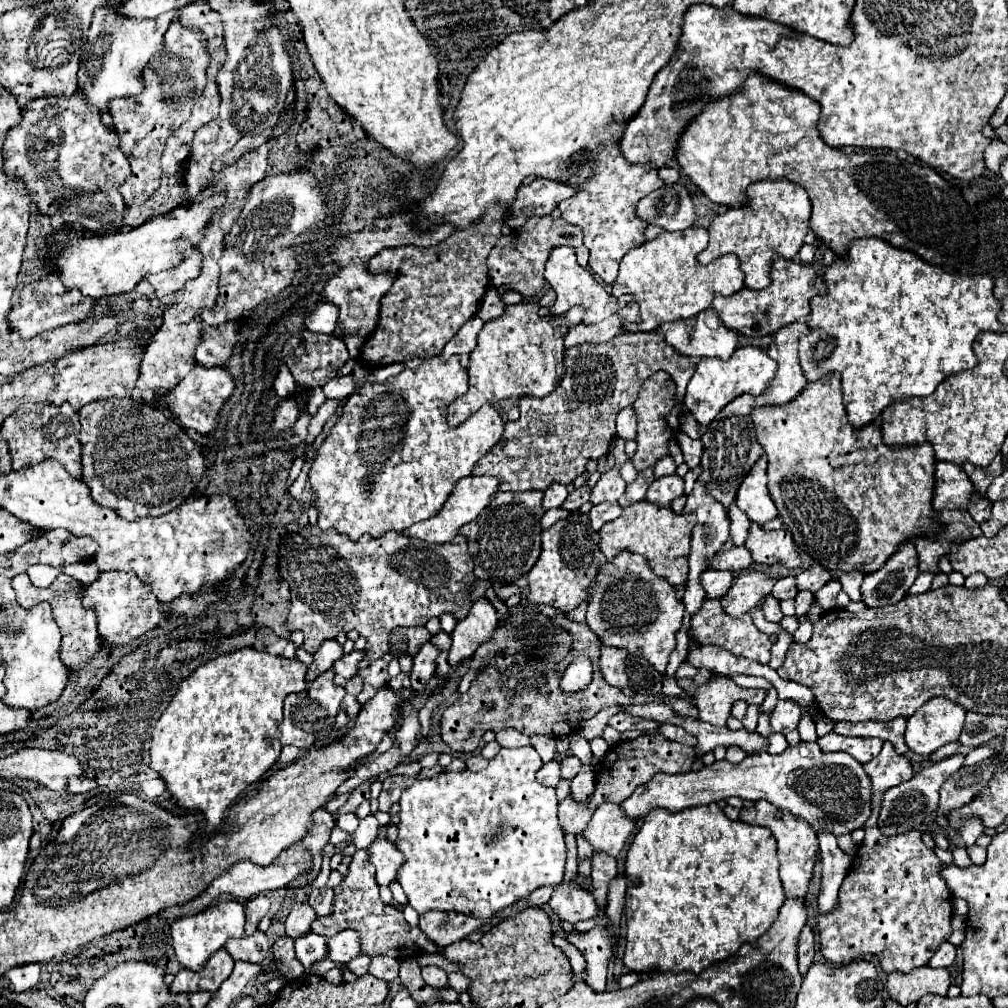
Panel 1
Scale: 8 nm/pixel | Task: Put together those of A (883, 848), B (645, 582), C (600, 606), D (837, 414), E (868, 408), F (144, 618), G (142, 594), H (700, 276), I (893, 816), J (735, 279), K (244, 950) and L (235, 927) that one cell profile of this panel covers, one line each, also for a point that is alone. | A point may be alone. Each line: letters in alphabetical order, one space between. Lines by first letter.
A
B C
D
E
F G
H J
I
K
L

